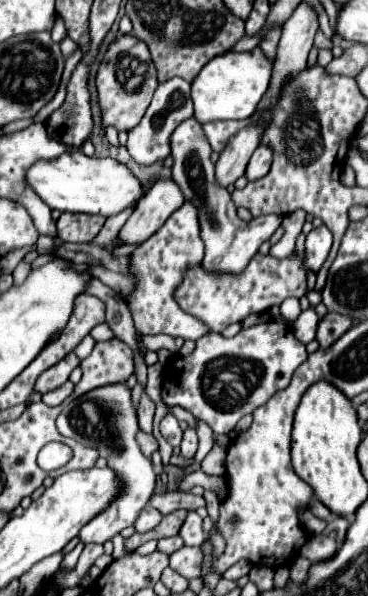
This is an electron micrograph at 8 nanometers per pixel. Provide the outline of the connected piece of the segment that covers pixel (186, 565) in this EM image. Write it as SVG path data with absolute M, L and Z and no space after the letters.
M181 547L169 557L169 567L175 569L185 579L201 577L201 565L203 565L203 549L201 547Z

